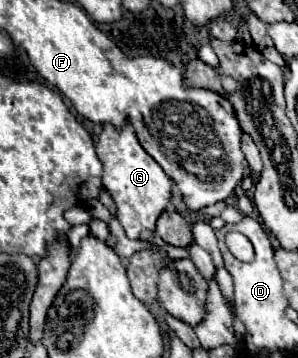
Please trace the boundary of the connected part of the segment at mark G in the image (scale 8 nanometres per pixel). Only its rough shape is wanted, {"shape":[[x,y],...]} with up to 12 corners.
{"shape":[[130,124],[96,142],[102,184],[130,240],[154,232],[170,176]]}

